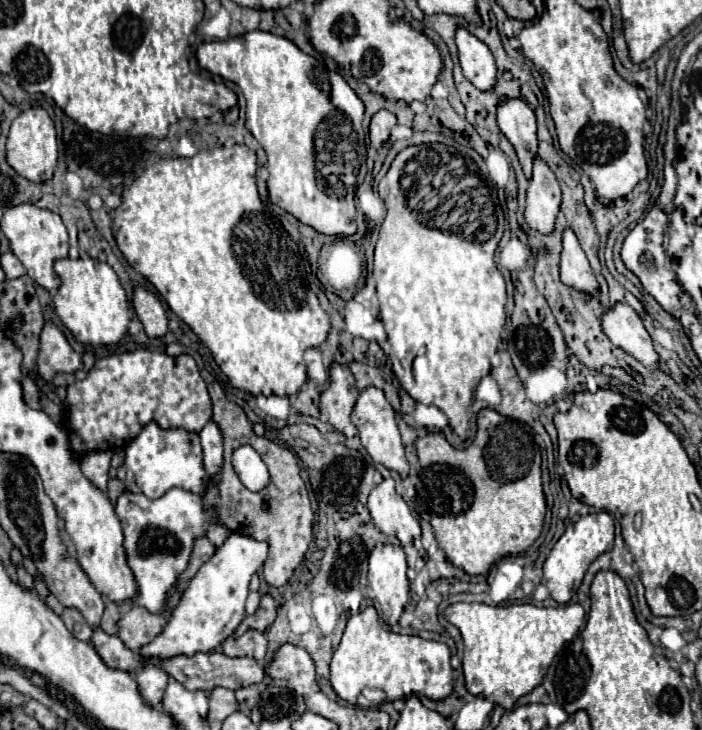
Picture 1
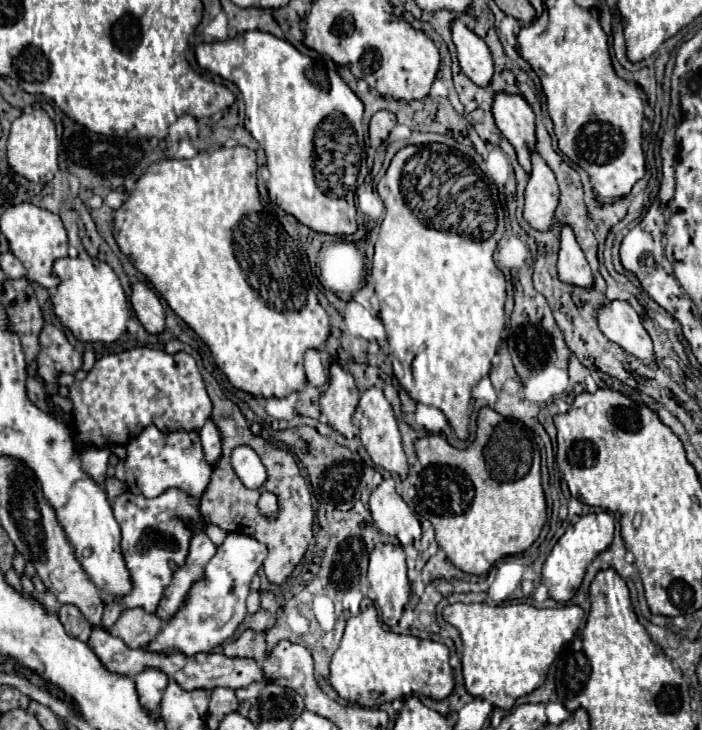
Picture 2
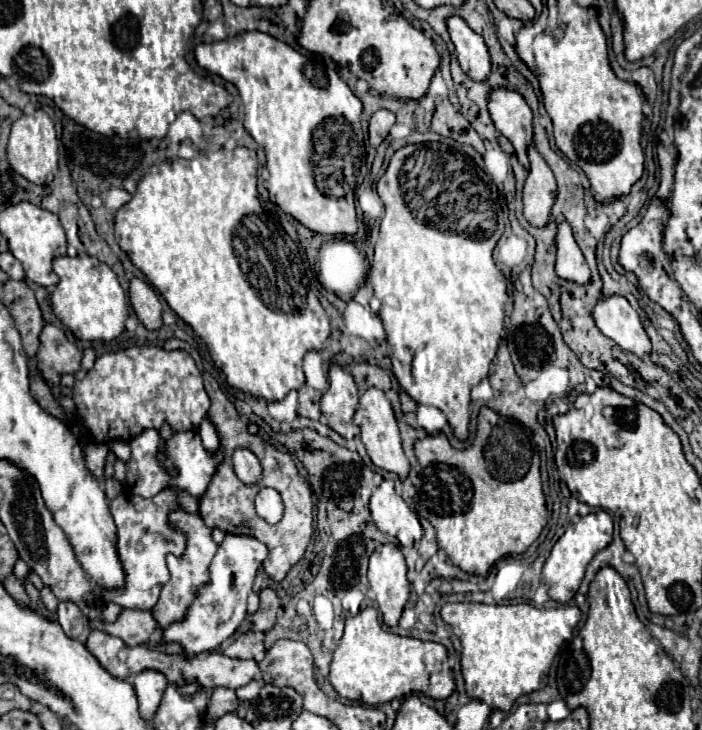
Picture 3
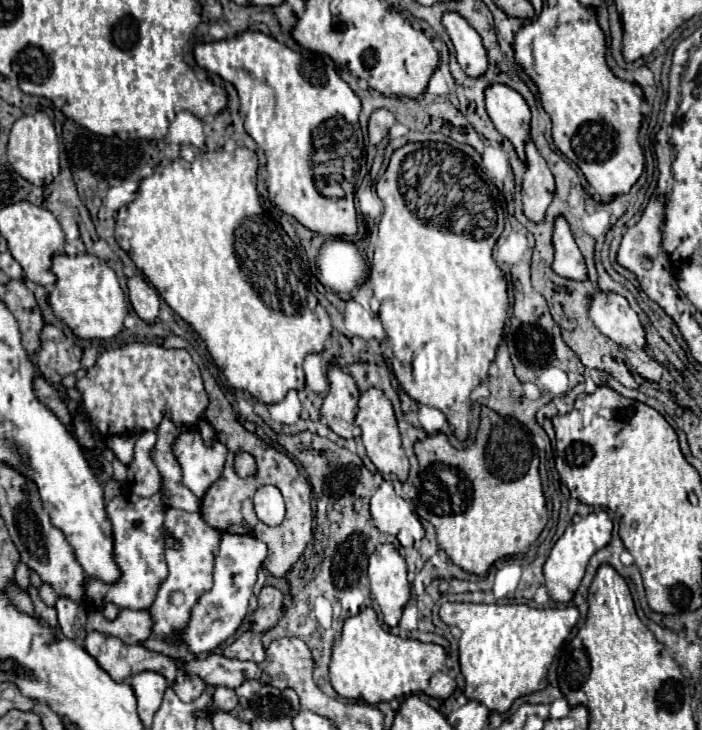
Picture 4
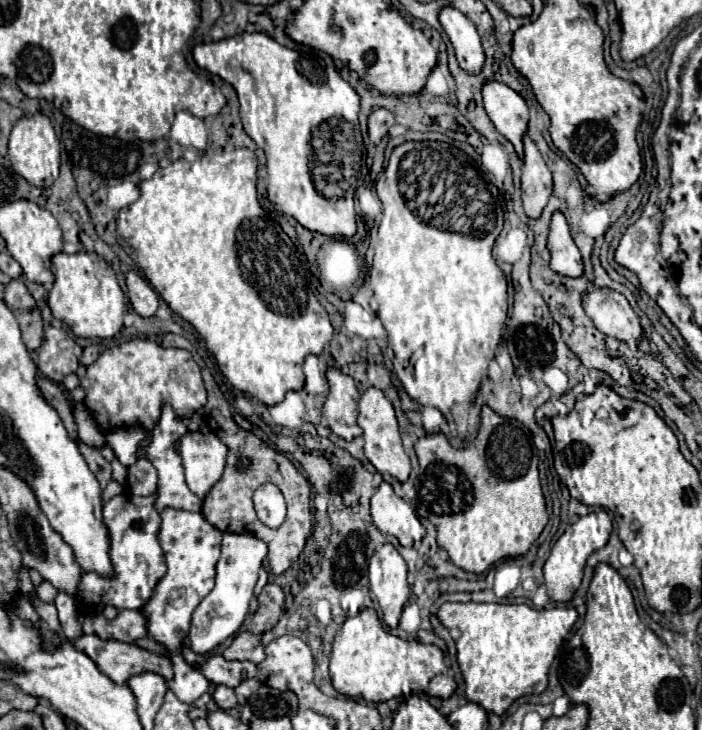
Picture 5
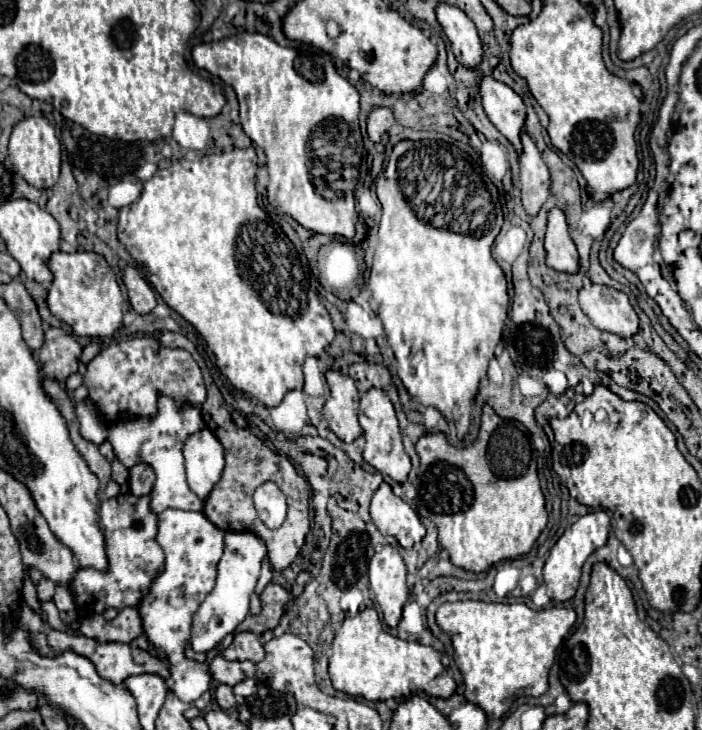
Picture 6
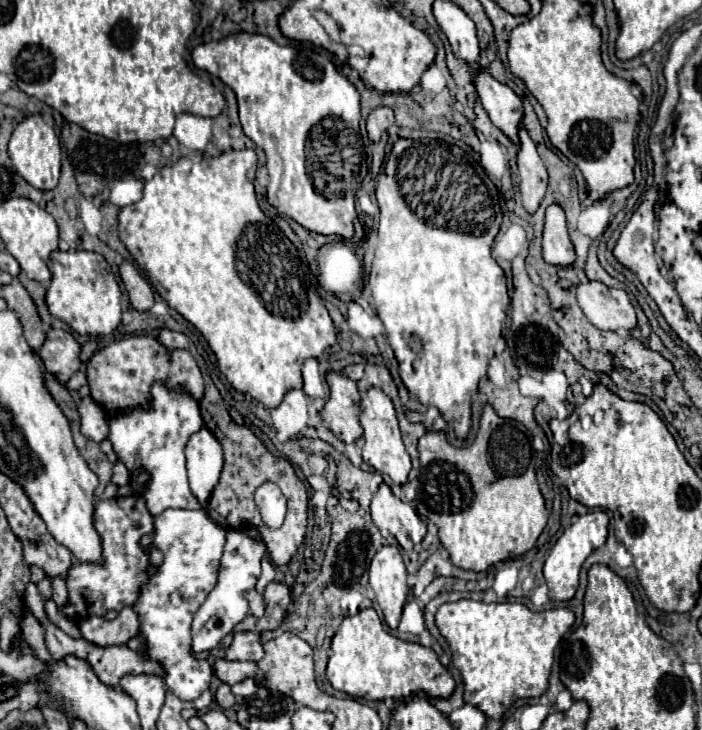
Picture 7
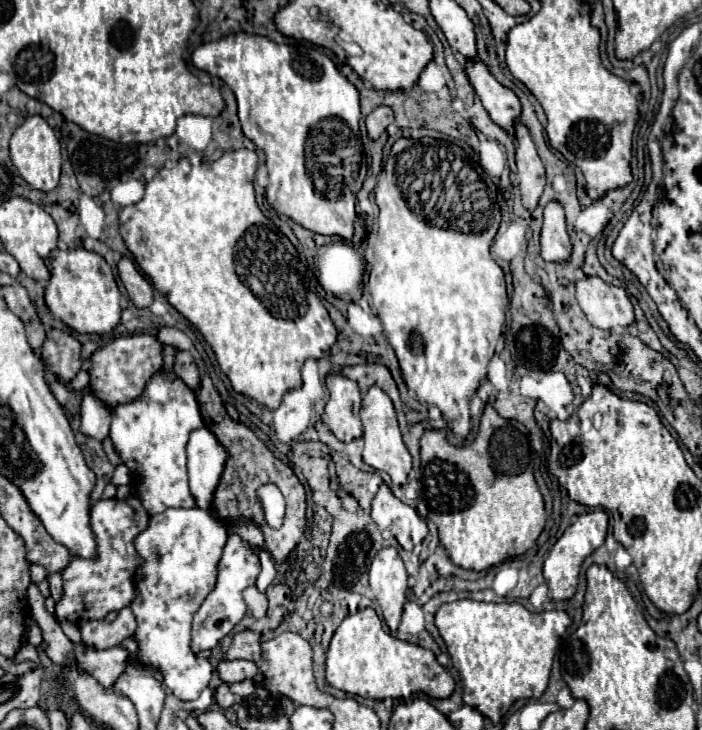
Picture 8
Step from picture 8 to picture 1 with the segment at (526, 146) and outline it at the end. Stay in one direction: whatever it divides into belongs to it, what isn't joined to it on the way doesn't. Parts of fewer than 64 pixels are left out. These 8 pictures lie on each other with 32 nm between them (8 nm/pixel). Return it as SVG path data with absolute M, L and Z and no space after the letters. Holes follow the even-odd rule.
M540 158L534 160L534 176L528 186L526 202L526 224L540 234L552 234L562 204L562 192L554 172Z

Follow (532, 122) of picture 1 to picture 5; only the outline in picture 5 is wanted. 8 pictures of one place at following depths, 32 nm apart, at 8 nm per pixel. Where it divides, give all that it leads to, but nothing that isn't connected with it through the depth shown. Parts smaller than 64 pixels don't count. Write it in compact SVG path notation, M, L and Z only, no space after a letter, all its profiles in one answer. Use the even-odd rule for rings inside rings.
M488 82L484 86L484 108L496 130L506 136L518 156L524 156L522 138L528 130L528 106L524 98L502 82Z

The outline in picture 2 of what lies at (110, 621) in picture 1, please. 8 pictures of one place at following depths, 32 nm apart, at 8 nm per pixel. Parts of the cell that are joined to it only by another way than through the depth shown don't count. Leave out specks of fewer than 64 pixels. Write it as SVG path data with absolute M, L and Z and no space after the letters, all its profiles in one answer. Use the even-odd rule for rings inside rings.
M116 600L108 602L108 604L104 606L102 626L104 626L106 630L108 630L108 628L112 628L112 626L114 626L114 622L120 618L120 614L122 614L122 604L120 604L120 602L116 602Z

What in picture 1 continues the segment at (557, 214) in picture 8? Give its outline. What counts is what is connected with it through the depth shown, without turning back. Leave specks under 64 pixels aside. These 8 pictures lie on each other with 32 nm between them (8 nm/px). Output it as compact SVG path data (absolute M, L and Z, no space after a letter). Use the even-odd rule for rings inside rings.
M572 230L564 232L564 250L562 250L562 262L560 262L560 276L562 282L578 292L596 296L600 292L598 280L590 268L590 262L578 242L578 238L574 236Z

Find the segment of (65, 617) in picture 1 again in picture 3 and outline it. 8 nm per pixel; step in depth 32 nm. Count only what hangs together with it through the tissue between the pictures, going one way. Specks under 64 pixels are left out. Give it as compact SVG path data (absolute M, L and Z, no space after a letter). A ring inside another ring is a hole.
M60 602L56 616L58 616L58 622L64 628L66 636L70 636L74 640L80 640L80 642L86 642L86 638L90 634L90 622L80 612L80 608L76 608L76 604Z

